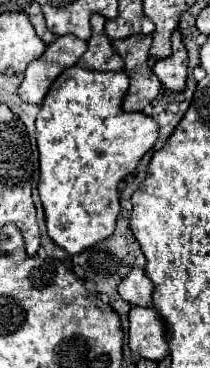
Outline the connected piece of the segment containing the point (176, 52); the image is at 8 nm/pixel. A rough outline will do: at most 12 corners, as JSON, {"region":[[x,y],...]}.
{"region":[[177,28],[173,54],[155,62],[153,72],[165,88],[181,92],[187,80],[187,50]]}

